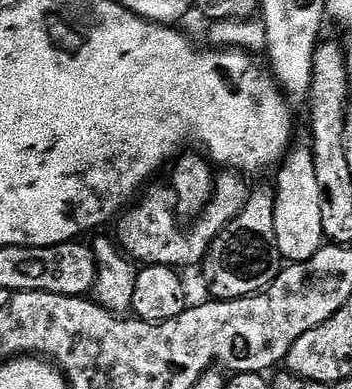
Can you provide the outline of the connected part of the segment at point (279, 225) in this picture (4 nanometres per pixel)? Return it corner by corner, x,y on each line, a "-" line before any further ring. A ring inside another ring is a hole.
303,145
294,151
286,152
287,160
281,163
278,171
283,179
277,175
273,179
273,247
279,250
279,255
288,264
305,262
314,258
320,251
319,246
325,242
322,227
322,213
320,211
321,192
314,181
313,159
310,146

